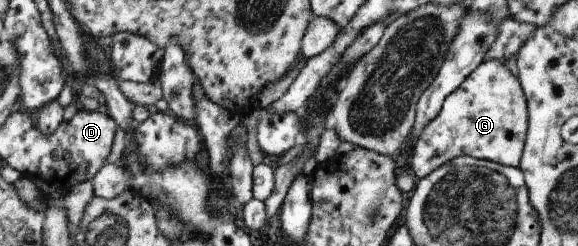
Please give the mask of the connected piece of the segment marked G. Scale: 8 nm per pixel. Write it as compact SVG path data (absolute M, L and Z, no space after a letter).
M497 59L481 62L445 97L437 117L423 127L408 153L408 167L418 179L459 156L518 167L527 124L525 96L517 78Z

